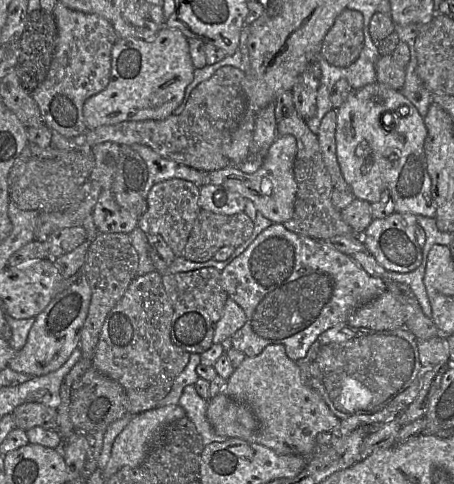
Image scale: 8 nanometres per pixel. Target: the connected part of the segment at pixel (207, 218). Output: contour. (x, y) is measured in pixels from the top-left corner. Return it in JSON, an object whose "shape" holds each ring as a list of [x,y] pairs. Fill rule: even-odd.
{"shape":[[[200,210],[180,256],[192,262],[207,262],[221,248],[243,244],[253,230],[254,223],[244,212],[223,215]]]}

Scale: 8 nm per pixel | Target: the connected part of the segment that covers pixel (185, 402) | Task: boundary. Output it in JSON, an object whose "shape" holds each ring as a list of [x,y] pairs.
{"shape":[[[187,385],[179,399],[179,405],[185,410],[186,416],[194,423],[201,435],[204,446],[212,442],[223,442],[225,436],[217,435],[206,417],[208,400],[197,393],[194,385]]]}

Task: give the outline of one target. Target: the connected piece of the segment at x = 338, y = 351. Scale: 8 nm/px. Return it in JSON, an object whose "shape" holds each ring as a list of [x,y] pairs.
{"shape":[[[340,323],[319,335],[306,356],[295,362],[299,365],[305,382],[321,395],[331,412],[340,420],[382,410],[422,373],[417,339],[404,327],[380,331]]]}

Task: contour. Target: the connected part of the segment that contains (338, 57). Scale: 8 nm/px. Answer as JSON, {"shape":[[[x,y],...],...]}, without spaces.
{"shape":[[[345,9],[326,33],[319,56],[332,66],[348,67],[358,59],[363,45],[363,15]]]}

